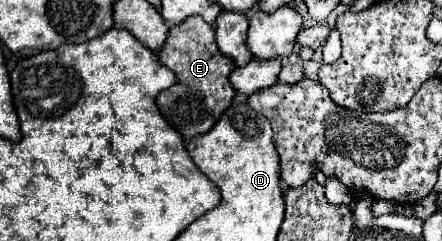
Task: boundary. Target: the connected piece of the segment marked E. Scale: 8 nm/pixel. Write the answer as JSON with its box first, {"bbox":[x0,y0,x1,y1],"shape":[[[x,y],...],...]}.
{"bbox":[157,16,235,140],"shape":[[[191,16],[183,24],[169,30],[169,38],[163,50],[159,50],[159,60],[175,72],[179,78],[177,86],[161,92],[157,104],[165,120],[185,138],[191,140],[199,134],[209,132],[221,114],[231,106],[235,90],[229,82],[229,74],[235,64],[231,58],[223,56],[215,42],[215,28],[207,24],[201,16]]]}

